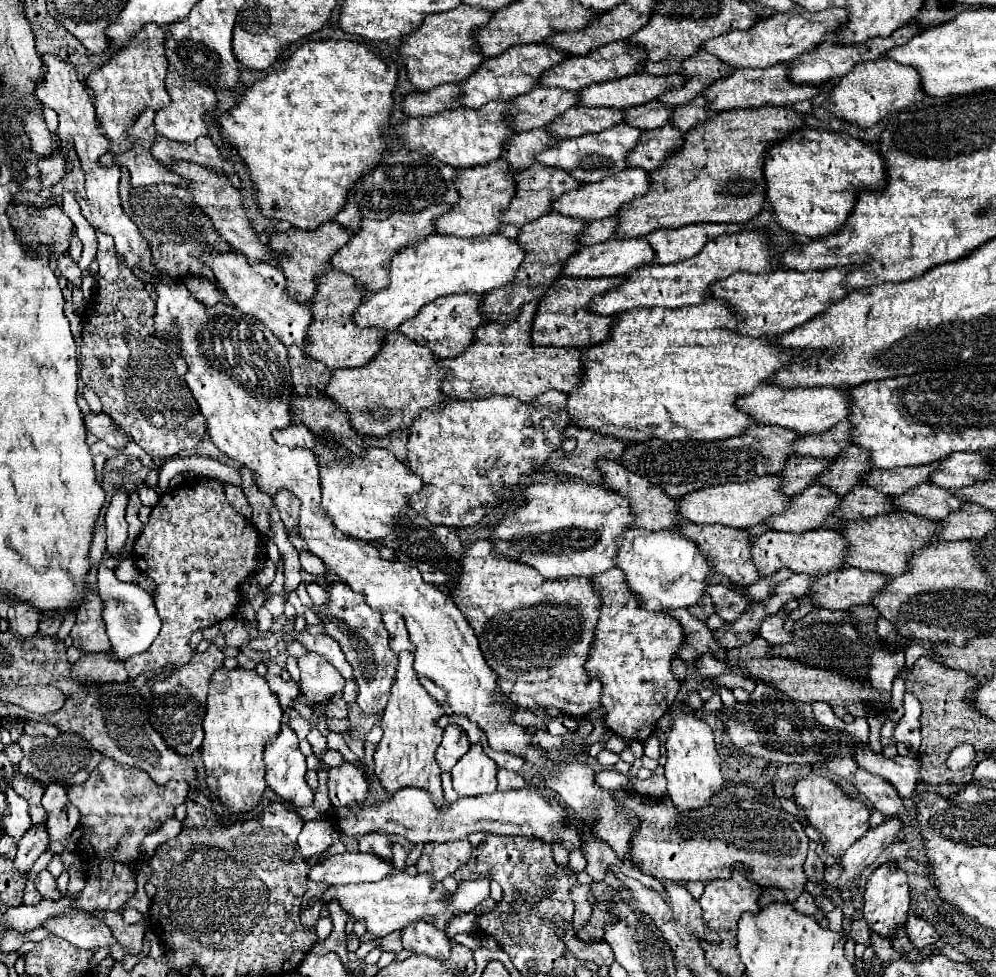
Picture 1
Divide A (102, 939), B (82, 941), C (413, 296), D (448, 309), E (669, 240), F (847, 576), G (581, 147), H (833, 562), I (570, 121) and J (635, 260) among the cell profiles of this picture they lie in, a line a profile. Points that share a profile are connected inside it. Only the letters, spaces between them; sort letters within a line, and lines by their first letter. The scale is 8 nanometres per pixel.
A B
C
D
E
F
G
H
I
J

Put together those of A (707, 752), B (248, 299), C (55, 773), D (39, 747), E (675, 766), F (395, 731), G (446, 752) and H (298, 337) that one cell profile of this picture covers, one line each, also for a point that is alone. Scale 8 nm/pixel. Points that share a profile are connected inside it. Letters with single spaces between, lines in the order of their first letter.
A E
B H
C D
F
G

